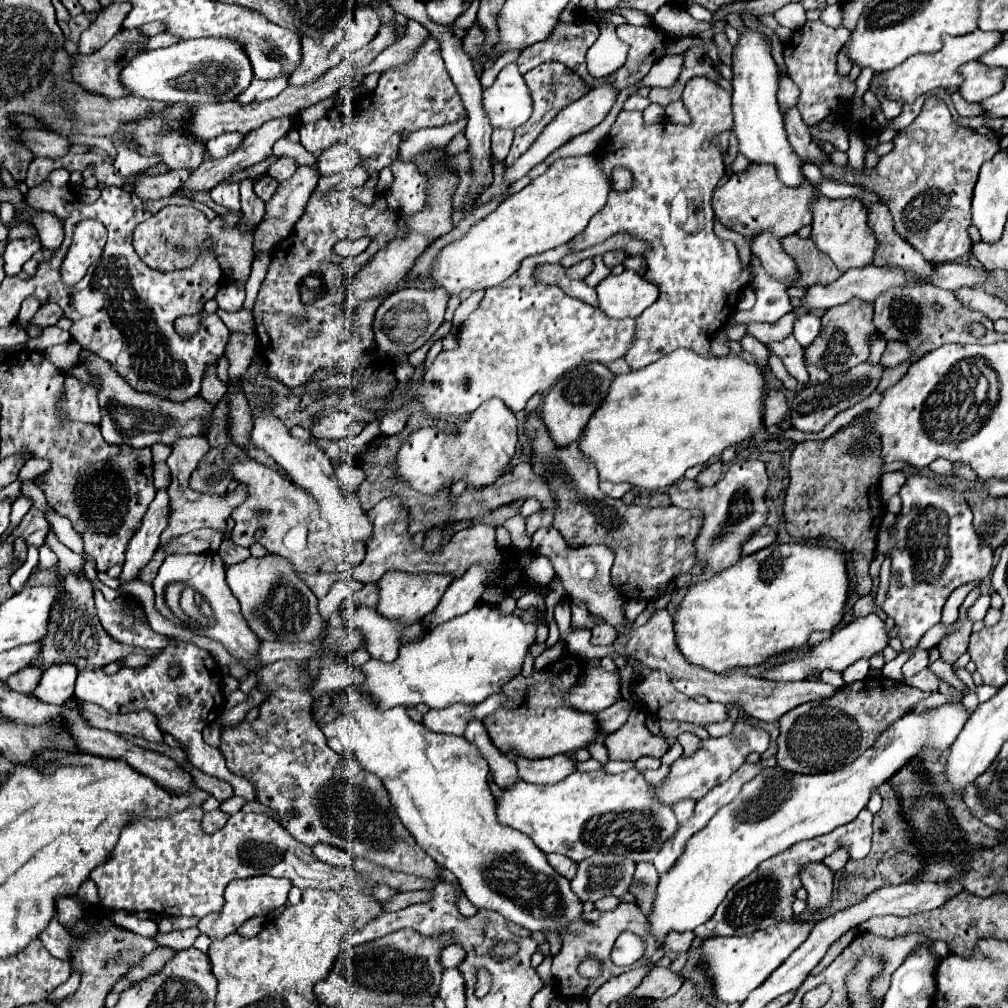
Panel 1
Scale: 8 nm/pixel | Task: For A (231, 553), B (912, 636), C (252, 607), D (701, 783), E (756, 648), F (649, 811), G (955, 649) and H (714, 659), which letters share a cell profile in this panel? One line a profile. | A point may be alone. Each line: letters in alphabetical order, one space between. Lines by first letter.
A
B
C
D
E H
F
G

